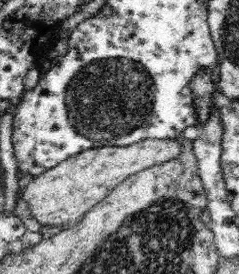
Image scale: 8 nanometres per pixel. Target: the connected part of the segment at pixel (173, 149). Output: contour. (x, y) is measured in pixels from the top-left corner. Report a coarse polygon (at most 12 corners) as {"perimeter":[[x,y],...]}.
{"perimeter":[[172,138],[85,150],[33,177],[40,226],[76,225],[132,175],[178,159]]}

